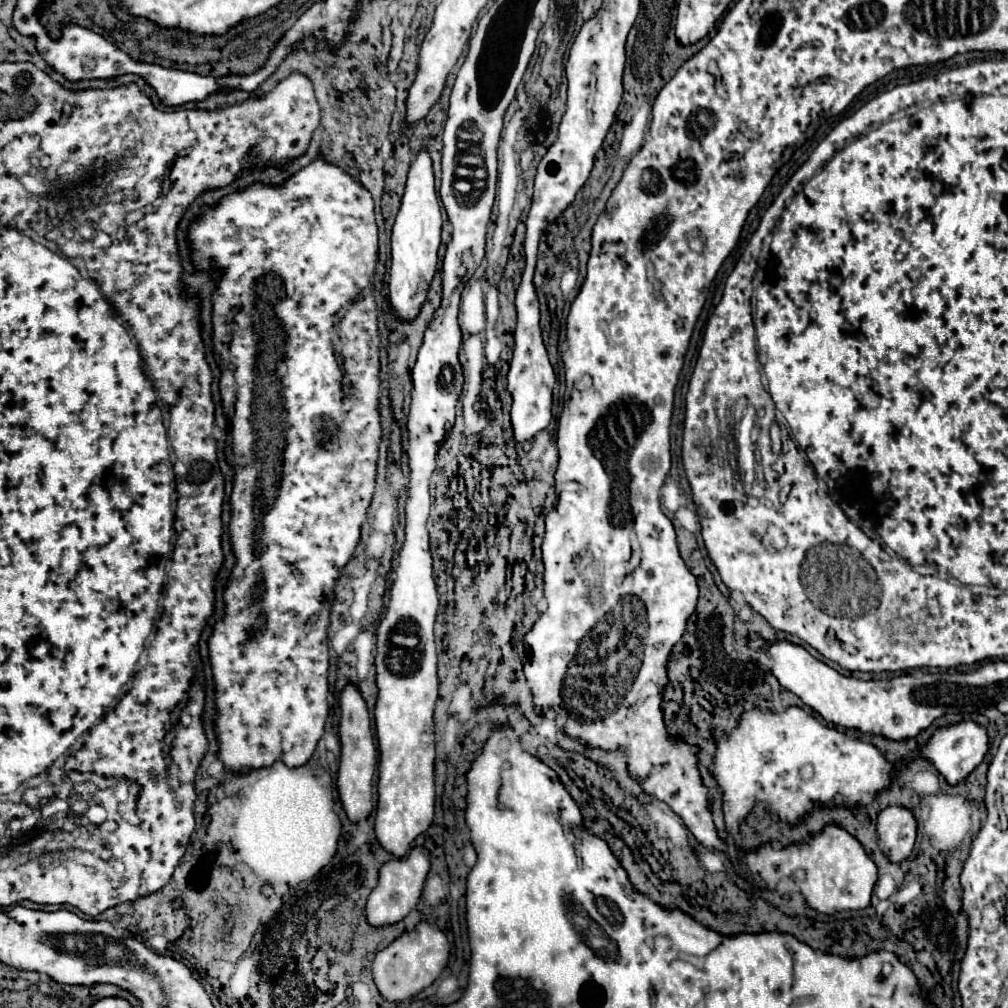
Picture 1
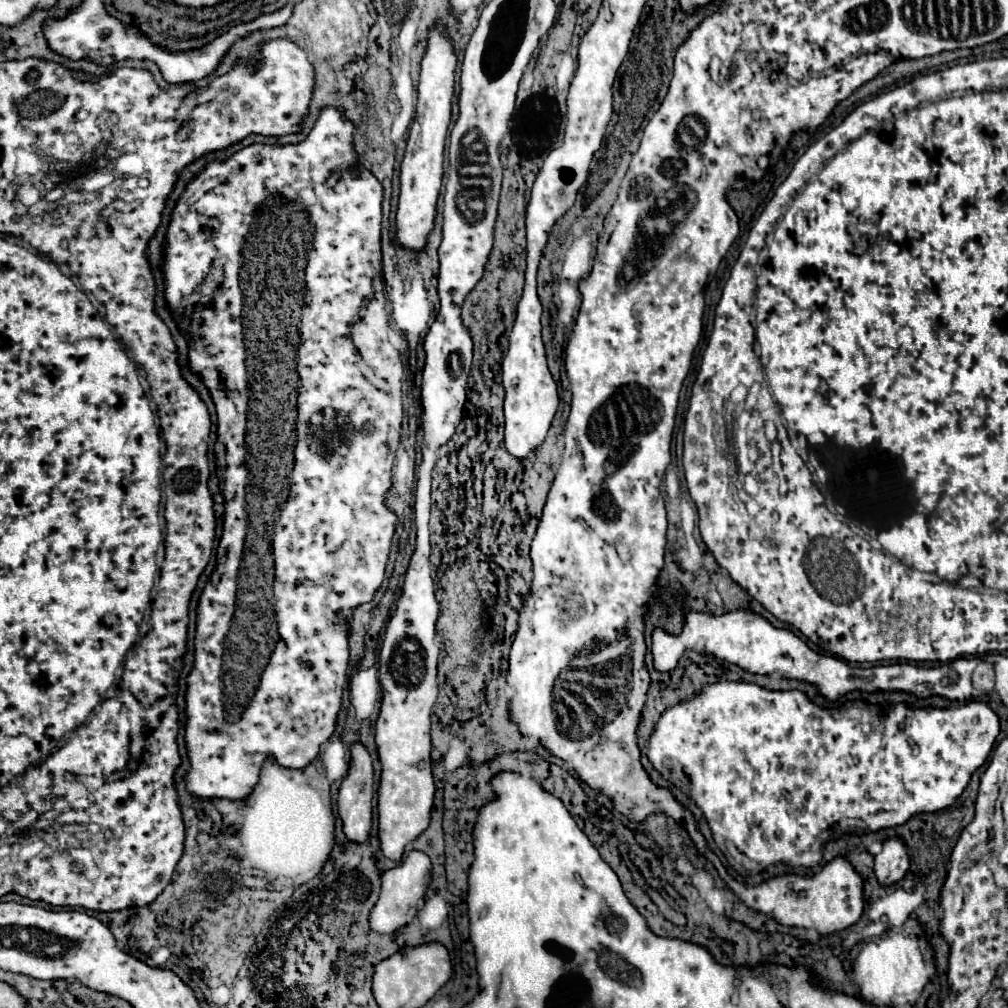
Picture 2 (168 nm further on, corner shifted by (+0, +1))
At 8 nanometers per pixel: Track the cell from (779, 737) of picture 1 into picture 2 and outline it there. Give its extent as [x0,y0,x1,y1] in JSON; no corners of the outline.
[647,681,999,867]

